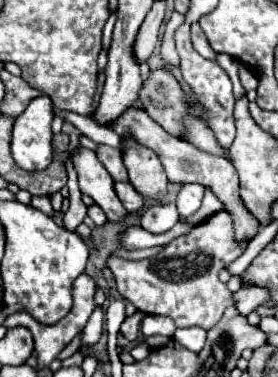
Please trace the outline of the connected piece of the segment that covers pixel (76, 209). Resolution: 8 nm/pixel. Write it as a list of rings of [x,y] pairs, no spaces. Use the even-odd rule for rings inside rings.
[[[71,157],[67,159],[65,165],[67,165],[67,175],[69,175],[67,189],[69,189],[69,203],[71,205],[69,205],[63,221],[65,221],[65,227],[69,231],[75,231],[77,225],[81,225],[83,219],[85,219],[85,215],[87,215],[87,205],[81,201],[81,191],[79,191],[79,185],[77,185],[77,171],[73,167]]]

